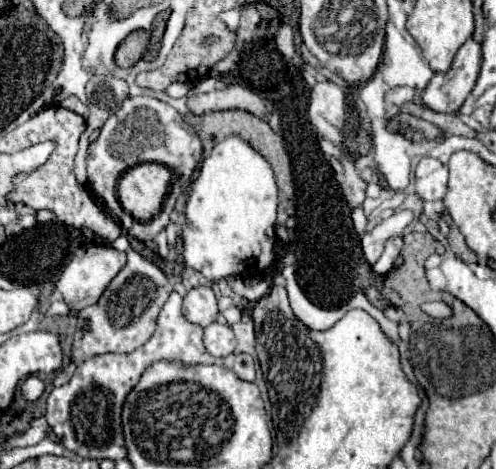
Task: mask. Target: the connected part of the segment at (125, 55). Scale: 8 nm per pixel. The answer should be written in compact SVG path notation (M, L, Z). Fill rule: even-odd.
M132 31L124 41L122 45L118 47L116 51L116 63L120 67L132 67L140 61L140 57L144 55L146 51L146 41L150 41L150 33L148 33L148 39L146 39L146 31Z

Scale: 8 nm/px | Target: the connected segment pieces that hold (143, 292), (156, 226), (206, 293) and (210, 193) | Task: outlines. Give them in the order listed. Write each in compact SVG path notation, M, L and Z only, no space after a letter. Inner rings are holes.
M128 251L128 261L120 269L120 273L110 281L98 303L88 305L78 313L78 327L74 333L72 345L72 361L76 365L100 353L130 353L136 347L144 345L156 329L156 319L172 293L172 285L168 283L162 269L158 269L152 261L144 259L136 251Z
M142 95L142 97L128 97L124 101L124 105L108 117L104 127L100 129L98 139L94 143L90 143L90 147L88 147L86 171L88 171L88 183L94 191L94 195L98 195L106 203L108 211L124 227L124 231L134 235L140 241L152 241L170 223L170 213L174 211L176 199L184 191L182 185L184 187L190 185L192 175L200 161L202 161L202 141L198 139L196 131L182 119L182 115L176 109L172 109L168 103L162 103L156 97ZM146 161L162 163L162 165L170 167L178 175L178 179L172 185L172 191L164 203L162 213L158 217L142 223L142 221L134 221L132 215L126 215L126 211L118 203L116 179L126 169L130 169L138 163L146 163Z
M198 286L190 289L184 297L182 313L188 321L206 327L216 321L218 317L218 305L216 305L216 295L212 291L212 286Z
M226 137L220 141L208 159L204 159L198 179L192 185L188 205L186 205L186 225L182 231L184 239L184 259L186 265L200 271L204 277L212 281L220 281L228 275L240 275L250 269L268 269L276 259L276 205L278 205L278 189L274 183L274 173L270 163L256 153L244 139Z

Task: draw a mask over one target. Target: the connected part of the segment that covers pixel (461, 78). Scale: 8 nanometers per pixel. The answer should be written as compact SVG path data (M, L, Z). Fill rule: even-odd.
M468 39L446 73L434 73L422 91L422 103L438 113L456 113L474 89L480 73L480 45Z

